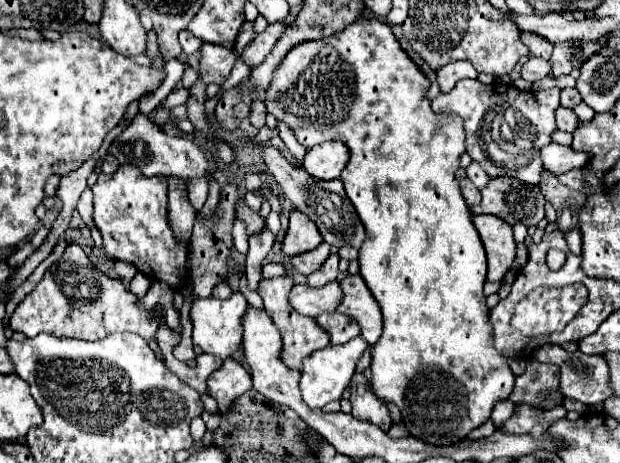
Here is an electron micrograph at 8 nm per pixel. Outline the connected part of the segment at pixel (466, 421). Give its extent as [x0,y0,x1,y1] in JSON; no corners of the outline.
[264,18,516,446]

